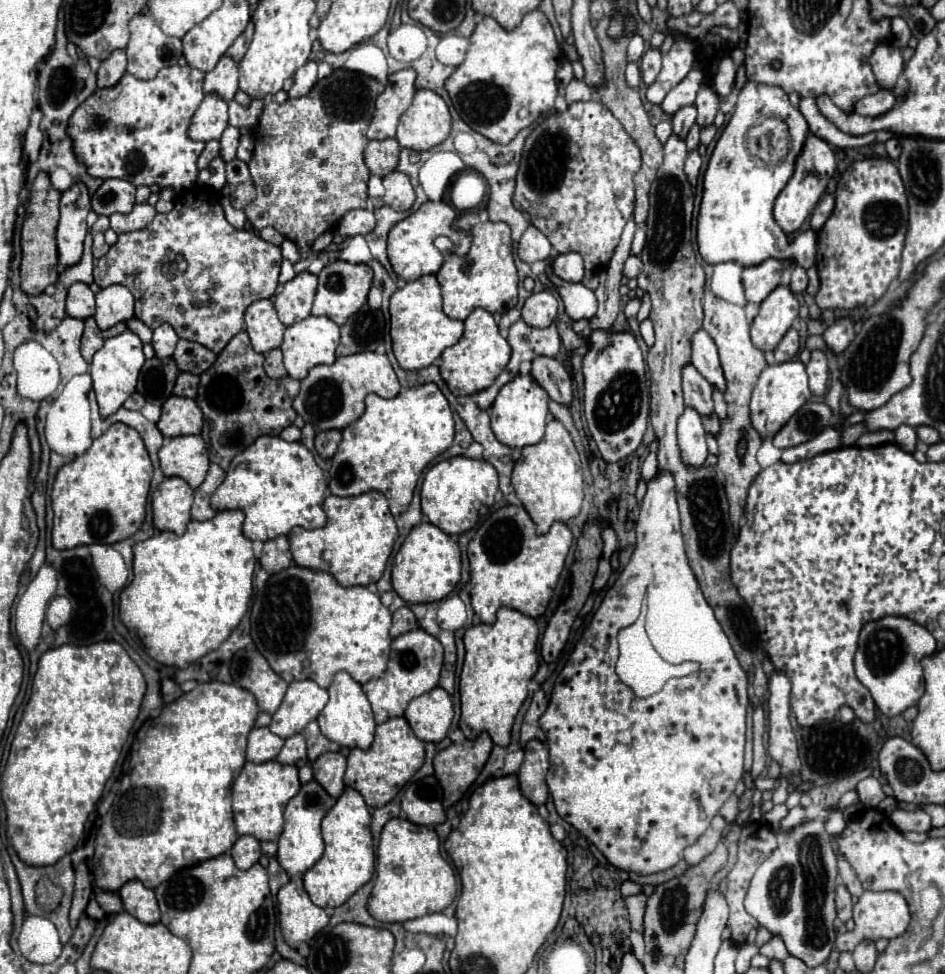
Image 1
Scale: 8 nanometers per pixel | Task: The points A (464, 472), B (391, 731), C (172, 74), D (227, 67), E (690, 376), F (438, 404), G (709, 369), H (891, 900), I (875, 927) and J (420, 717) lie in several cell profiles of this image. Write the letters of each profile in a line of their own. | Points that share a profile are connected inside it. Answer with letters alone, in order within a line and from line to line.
A
B
C
D
E
F
G
H I
J

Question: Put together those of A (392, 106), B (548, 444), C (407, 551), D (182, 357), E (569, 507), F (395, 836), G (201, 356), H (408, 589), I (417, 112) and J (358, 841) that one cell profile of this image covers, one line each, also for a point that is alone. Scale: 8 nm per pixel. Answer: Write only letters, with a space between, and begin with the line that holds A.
A
B E
C H
D G
F
I
J

